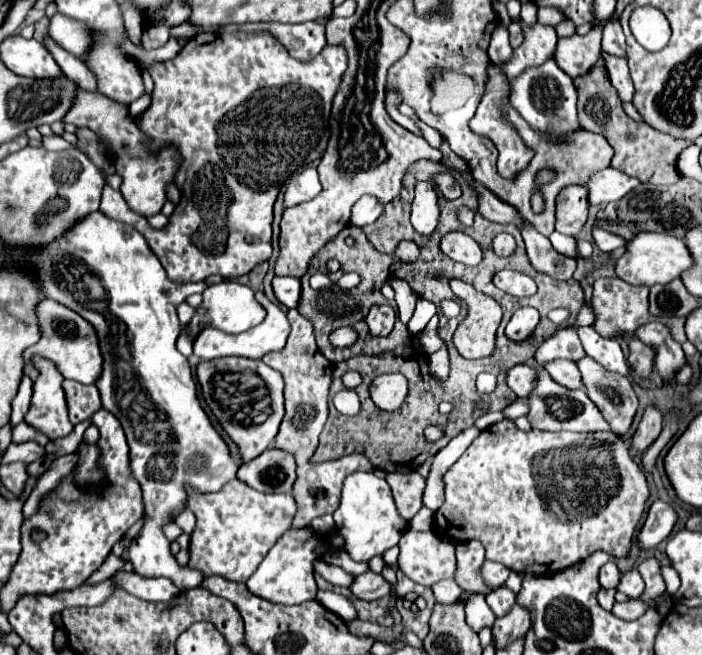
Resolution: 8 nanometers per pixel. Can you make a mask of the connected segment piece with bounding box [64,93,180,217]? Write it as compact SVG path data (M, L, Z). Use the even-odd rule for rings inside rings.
M76 93L72 107L68 109L68 115L64 115L64 121L74 123L76 127L88 127L96 135L100 135L108 141L108 145L110 145L108 153L112 153L112 157L116 161L116 173L122 177L120 193L126 199L126 203L130 205L130 209L134 209L136 213L140 213L144 217L160 213L160 209L166 201L166 183L174 179L176 167L180 163L180 157L174 149L168 147L154 155L148 153L142 147L144 135L136 127L134 119L128 117L128 107L122 103L116 103L100 93Z

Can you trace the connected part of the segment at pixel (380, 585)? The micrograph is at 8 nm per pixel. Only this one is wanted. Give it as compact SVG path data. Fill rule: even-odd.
M368 571L364 575L358 575L350 589L360 599L378 599L390 593L390 583L382 575Z

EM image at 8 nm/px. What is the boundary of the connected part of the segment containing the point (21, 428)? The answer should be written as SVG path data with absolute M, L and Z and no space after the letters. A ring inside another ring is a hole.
M22 421L12 430L12 442L18 444L29 440L36 441L36 443L38 443L38 445L42 445L42 447L46 447L46 443L48 443L44 435L35 433L34 427Z

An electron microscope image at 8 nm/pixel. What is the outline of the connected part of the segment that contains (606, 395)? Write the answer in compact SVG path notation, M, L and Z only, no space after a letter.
M584 355L576 365L582 373L586 395L600 409L614 433L550 433L538 429L526 432L517 429L508 419L490 425L472 441L476 443L476 451L464 451L464 455L444 475L446 499L434 515L436 533L440 537L452 541L478 539L486 549L486 559L502 563L520 575L548 575L562 571L596 549L602 549L612 557L624 557L630 551L634 529L648 499L648 485L646 475L630 457L628 441L620 435L630 429L638 409L638 399L628 377L604 369L592 357Z

